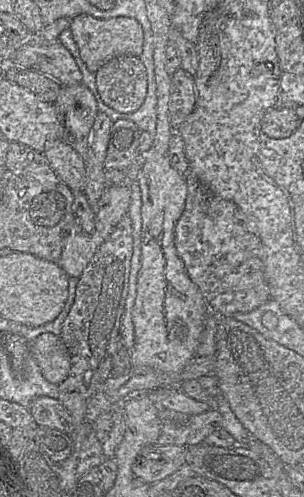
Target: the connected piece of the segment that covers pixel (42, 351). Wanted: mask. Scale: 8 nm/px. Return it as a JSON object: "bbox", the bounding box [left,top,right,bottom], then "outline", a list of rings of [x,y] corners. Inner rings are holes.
{"bbox":[30,333,70,386],"outline":[[[53,333],[38,336],[30,343],[30,353],[47,381],[58,386],[67,378],[70,354],[60,336]]]}

